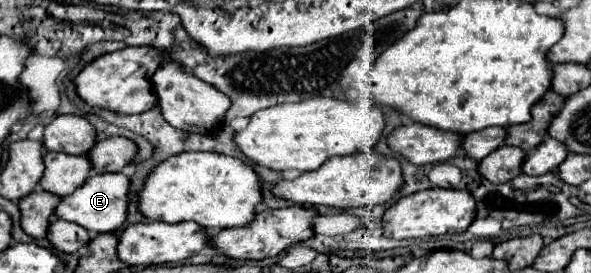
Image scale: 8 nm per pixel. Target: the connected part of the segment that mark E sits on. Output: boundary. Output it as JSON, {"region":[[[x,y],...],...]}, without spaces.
{"region":[[[96,173],[80,189],[64,197],[62,203],[56,207],[54,215],[58,219],[78,223],[94,233],[116,231],[124,225],[128,215],[128,203],[130,203],[128,193],[130,193],[130,177],[126,177],[124,173]]]}

